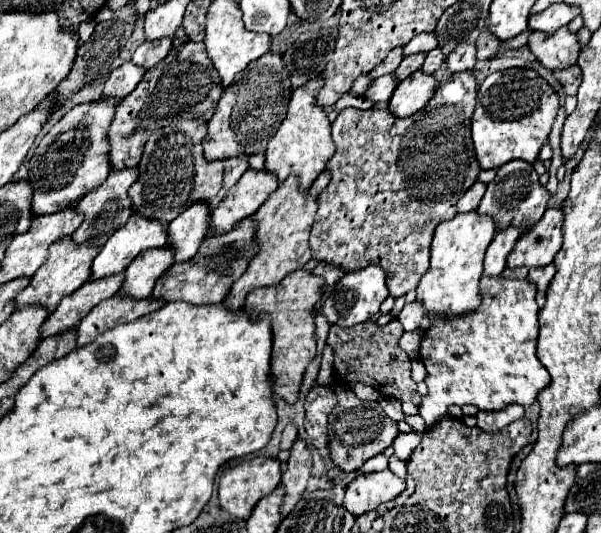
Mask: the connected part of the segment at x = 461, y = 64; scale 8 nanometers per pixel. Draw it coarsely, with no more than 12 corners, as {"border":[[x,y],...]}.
{"border":[[459,45],[445,65],[451,73],[475,67],[475,45]]}

